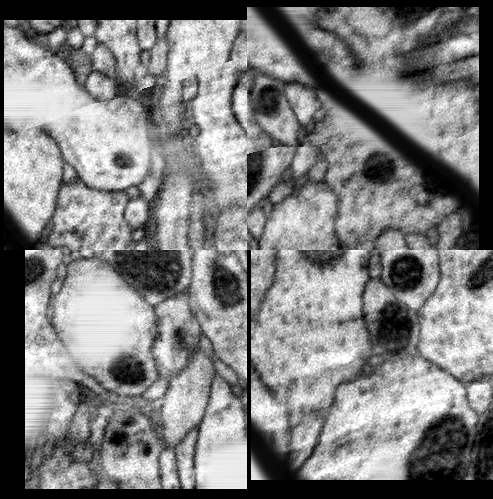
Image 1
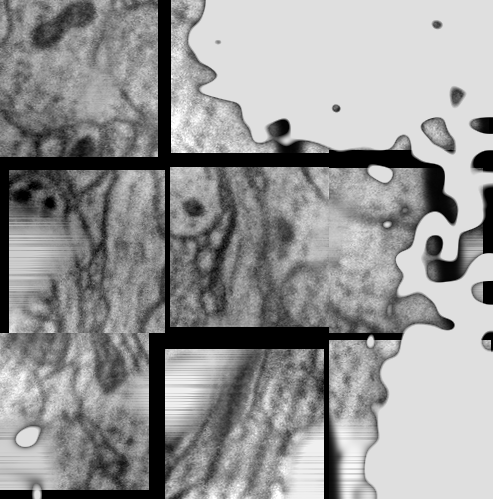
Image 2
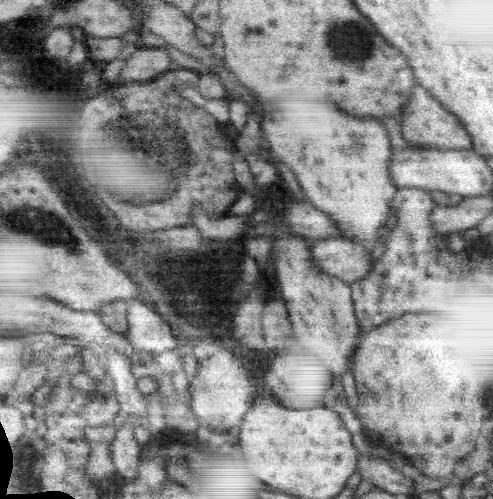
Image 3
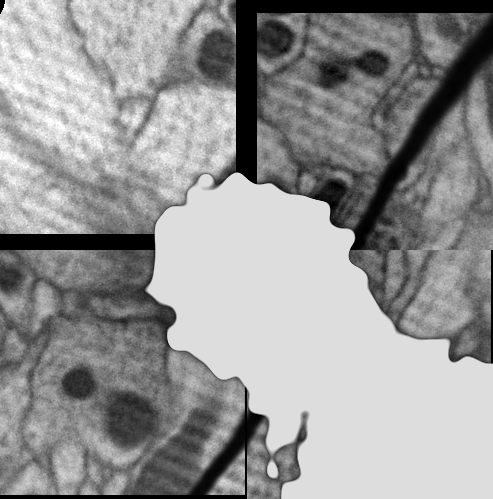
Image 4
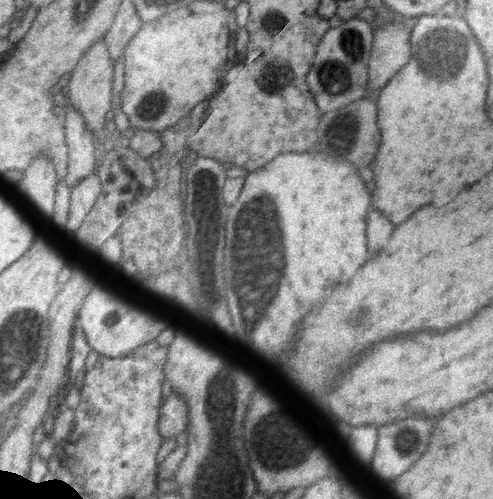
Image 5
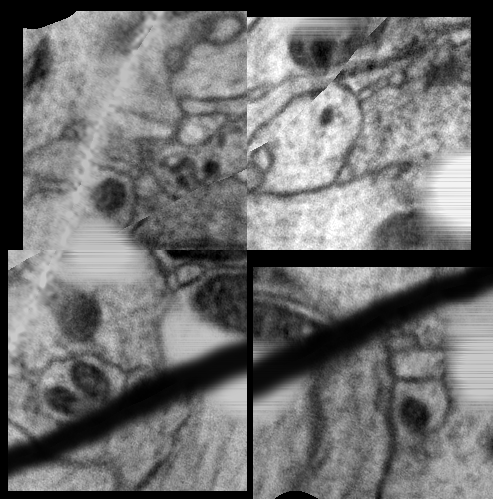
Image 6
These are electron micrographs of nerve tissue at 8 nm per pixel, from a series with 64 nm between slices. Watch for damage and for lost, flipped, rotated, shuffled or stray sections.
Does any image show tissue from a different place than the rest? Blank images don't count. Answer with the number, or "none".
3

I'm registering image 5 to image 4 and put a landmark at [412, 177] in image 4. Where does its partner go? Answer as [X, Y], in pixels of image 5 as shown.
[128, 107]

